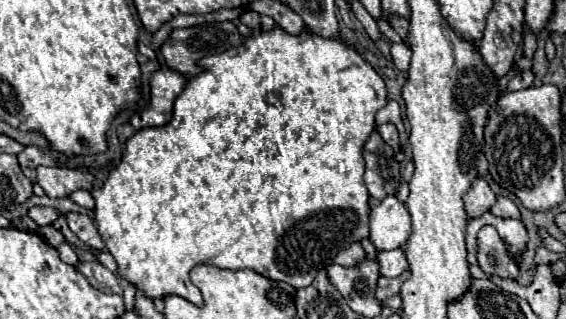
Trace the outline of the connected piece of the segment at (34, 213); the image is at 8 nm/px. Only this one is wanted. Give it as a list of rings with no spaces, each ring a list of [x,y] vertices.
[[[32,206],[28,210],[28,216],[38,224],[38,226],[46,226],[52,224],[58,218],[58,210],[48,208],[48,206]]]

